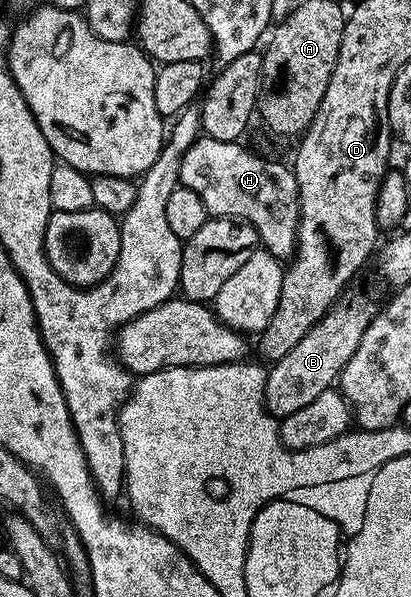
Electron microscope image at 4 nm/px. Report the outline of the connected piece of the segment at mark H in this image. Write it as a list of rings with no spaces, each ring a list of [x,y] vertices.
[[[200,137],[190,146],[188,153],[184,153],[178,182],[181,186],[192,189],[192,193],[196,193],[196,197],[204,201],[207,216],[240,219],[243,223],[250,223],[258,230],[261,246],[269,254],[275,255],[279,261],[289,260],[296,251],[300,217],[298,186],[294,172],[287,164],[285,167],[274,159],[265,159],[264,156],[257,155],[256,152],[242,146],[241,142],[229,143]]]

